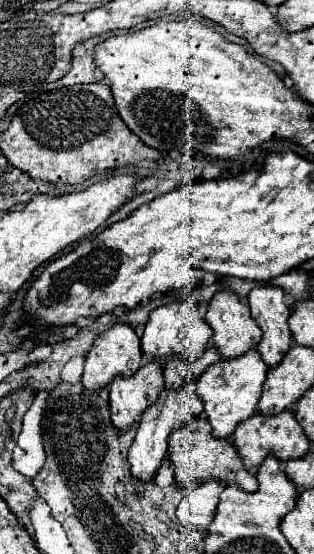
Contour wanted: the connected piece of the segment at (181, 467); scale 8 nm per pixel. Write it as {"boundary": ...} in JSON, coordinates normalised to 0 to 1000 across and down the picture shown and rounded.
{"boundary":[[[618,753],[592,771],[554,778],[535,796],[535,829],[554,843],[554,868],[580,883],[618,883],[650,868],[688,865],[713,875],[758,875],[790,890],[809,890],[822,883],[822,868],[803,850],[777,843],[777,836],[758,829],[752,810],[726,792],[682,792],[669,778],[669,764],[643,753]]]}

